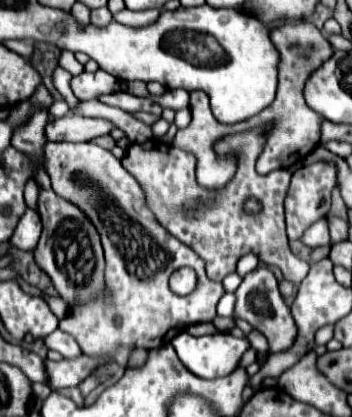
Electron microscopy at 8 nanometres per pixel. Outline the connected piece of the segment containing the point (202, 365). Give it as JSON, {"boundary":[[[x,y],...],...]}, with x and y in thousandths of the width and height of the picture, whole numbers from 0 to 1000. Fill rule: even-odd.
{"boundary":[[[514,796],[491,811],[491,830],[531,887],[554,902],[608,909],[645,902],[679,878],[690,844],[707,835],[707,815],[668,811],[651,796],[599,806],[543,806],[537,796]]]}

